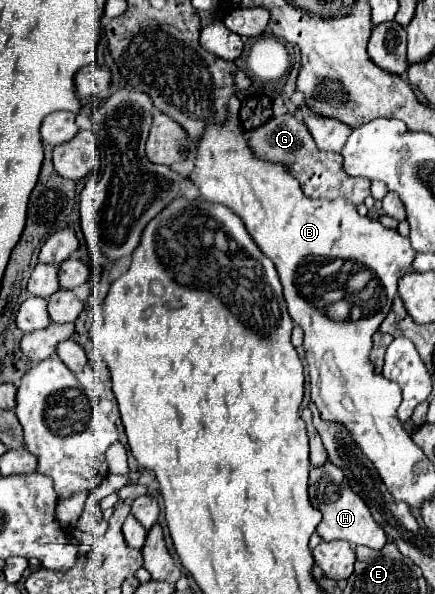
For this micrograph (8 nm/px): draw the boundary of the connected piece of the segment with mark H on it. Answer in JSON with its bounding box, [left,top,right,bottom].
[308,461,386,549]

